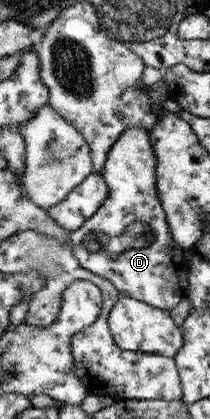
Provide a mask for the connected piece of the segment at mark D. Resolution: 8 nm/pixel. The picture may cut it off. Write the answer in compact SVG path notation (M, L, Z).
M141 127L124 130L109 149L100 172L109 186L108 198L91 218L70 233L69 247L82 267L109 280L120 294L170 312L187 298L187 262L183 248L173 239L159 200L155 165L148 131Z

